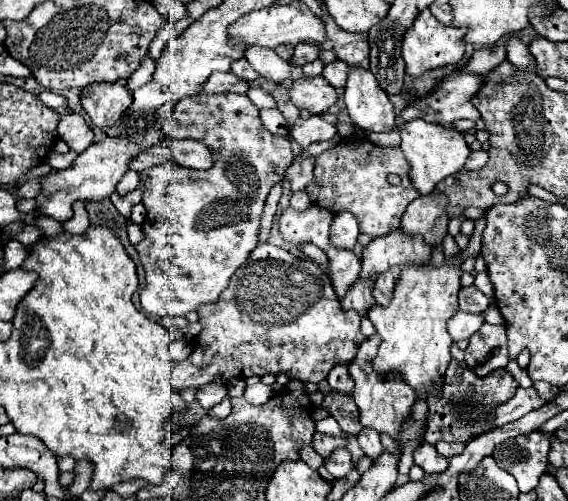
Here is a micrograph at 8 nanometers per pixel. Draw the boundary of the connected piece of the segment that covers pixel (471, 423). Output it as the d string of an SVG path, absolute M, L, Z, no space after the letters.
M452 360L446 374L444 374L444 386L442 396L434 396L434 392L428 394L428 426L424 432L424 440L428 444L436 444L440 440L444 442L468 442L492 426L492 408L510 400L516 392L518 384L516 380L502 368L494 370L488 376L480 378L476 376L466 362Z

